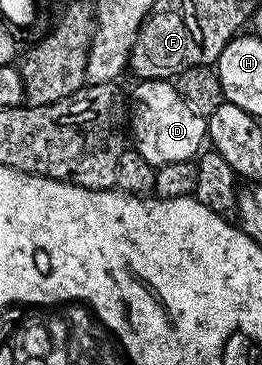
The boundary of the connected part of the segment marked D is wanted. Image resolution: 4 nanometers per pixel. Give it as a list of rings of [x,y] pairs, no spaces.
[[[148,80],[136,83],[128,99],[130,135],[133,146],[154,167],[166,163],[193,160],[207,140],[207,118],[194,112],[181,95],[179,88],[169,80]]]

